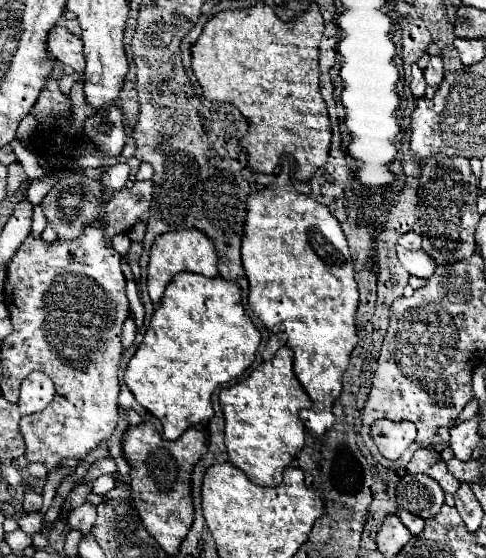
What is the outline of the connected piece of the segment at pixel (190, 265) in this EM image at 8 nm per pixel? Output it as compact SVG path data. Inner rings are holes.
M181 230L181 232L167 232L155 238L151 248L151 260L147 268L147 292L151 296L153 306L159 306L163 292L171 278L179 272L193 272L207 278L217 278L217 260L215 250L211 246L209 238L203 238L203 232L199 230Z

